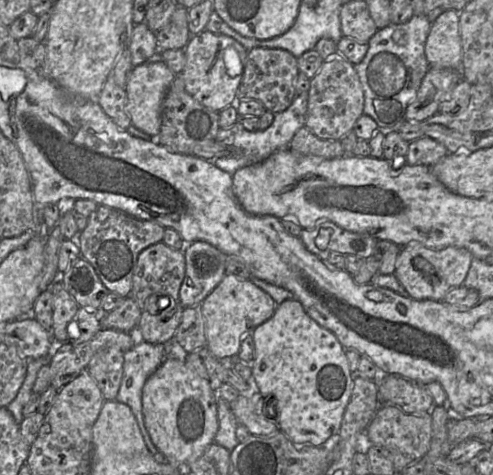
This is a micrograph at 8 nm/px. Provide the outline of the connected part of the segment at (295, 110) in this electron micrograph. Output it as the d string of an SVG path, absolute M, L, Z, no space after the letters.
M308 92L297 95L286 110L275 113L272 125L263 131L250 132L241 128L235 135L231 153L228 156L214 160L213 163L221 170L233 175L238 169L260 163L274 152L287 148L296 132L305 126L308 98Z

